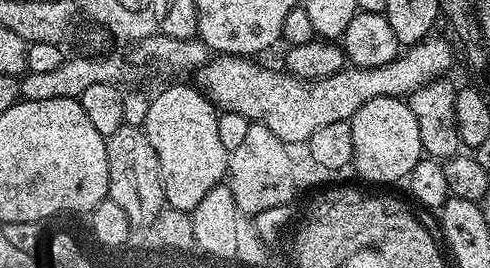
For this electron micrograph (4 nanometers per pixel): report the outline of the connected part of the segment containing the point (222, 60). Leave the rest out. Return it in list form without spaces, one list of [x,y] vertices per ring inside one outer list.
[[[435,34],[400,51],[395,60],[385,66],[344,66],[337,74],[320,80],[302,80],[286,70],[274,72],[259,62],[246,56],[215,54],[198,67],[194,83],[216,109],[241,114],[241,118],[273,130],[273,134],[288,146],[303,146],[321,126],[350,120],[365,102],[373,102],[373,98],[406,98],[428,80],[446,77],[451,68],[451,48]]]

